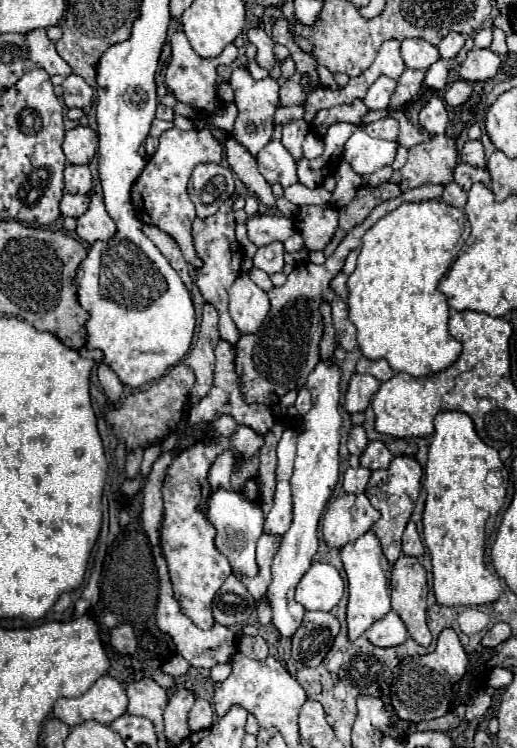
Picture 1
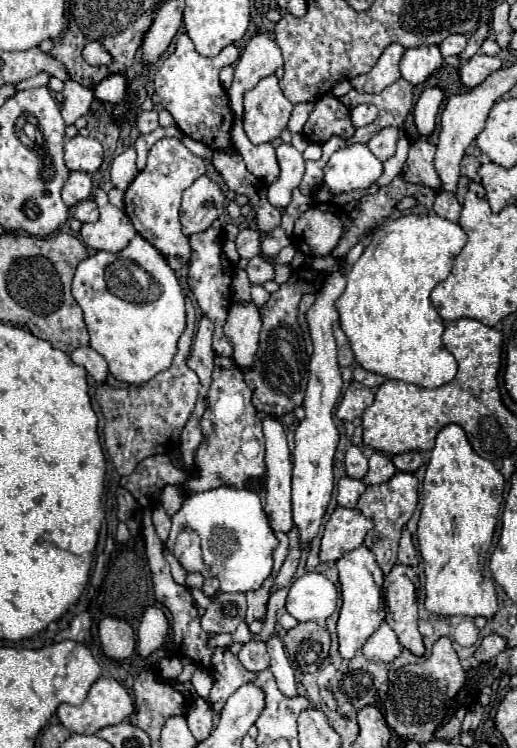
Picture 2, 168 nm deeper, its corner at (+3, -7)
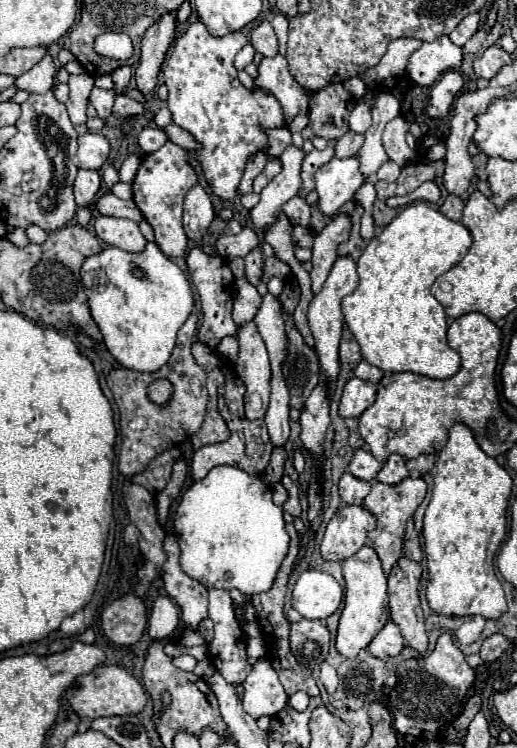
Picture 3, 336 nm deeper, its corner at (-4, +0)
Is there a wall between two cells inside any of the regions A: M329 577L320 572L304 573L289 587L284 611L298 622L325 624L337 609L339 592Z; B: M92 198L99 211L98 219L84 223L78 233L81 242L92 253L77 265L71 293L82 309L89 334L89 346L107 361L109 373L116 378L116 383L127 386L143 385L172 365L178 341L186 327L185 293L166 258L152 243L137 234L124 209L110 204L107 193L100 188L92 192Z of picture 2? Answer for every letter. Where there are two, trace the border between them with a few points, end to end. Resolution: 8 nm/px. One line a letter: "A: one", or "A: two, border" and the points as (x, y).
A: one
B: two, border (137, 234), (123, 248), (115, 252), (106, 250), (91, 251)

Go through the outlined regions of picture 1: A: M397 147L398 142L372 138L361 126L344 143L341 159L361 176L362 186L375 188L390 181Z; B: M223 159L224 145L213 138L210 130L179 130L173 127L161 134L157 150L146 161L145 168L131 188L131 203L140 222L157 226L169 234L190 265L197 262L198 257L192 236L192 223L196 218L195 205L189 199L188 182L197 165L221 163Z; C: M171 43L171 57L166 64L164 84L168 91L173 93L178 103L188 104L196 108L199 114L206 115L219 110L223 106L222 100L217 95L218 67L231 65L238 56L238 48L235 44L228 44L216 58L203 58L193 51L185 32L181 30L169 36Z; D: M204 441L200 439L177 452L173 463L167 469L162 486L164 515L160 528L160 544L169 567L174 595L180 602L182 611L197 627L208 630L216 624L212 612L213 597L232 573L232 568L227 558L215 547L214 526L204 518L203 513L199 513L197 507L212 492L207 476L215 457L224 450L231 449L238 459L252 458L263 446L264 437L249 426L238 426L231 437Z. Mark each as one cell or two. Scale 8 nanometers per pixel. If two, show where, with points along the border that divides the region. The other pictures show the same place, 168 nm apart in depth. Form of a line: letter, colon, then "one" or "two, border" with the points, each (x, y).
A: two, border (390, 165), (380, 167), (361, 177)
B: one
C: one
D: one

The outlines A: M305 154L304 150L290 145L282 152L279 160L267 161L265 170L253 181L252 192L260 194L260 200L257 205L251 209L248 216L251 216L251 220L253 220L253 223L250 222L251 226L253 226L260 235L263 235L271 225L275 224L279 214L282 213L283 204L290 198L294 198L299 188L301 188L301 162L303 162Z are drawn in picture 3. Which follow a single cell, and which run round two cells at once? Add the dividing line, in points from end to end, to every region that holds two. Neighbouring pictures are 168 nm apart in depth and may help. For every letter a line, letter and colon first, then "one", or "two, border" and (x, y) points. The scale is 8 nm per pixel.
A: two, border (279, 159), (282, 165), (281, 169), (260, 190), (260, 193)

